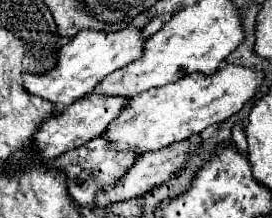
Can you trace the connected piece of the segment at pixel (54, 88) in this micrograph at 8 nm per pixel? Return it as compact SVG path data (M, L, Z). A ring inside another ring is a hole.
M133 25L115 33L89 31L89 29L79 31L67 45L59 49L57 63L53 69L49 69L43 75L29 75L29 73L23 75L23 89L59 107L67 107L75 103L79 97L91 93L93 87L99 85L101 79L105 79L109 73L139 59L139 55L143 53L143 43L145 39L141 35L141 29L135 29Z

